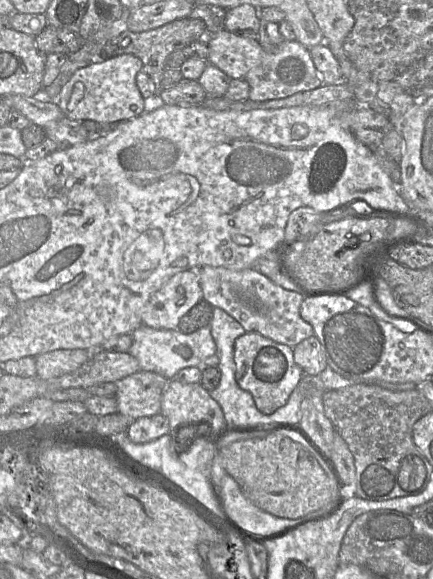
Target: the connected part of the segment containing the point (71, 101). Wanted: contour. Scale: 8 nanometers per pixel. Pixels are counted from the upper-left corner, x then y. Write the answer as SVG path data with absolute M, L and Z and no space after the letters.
M122 54L103 62L78 69L62 87L55 103L65 118L94 120L102 123L119 123L145 113L145 99L136 84L142 61L132 54Z

